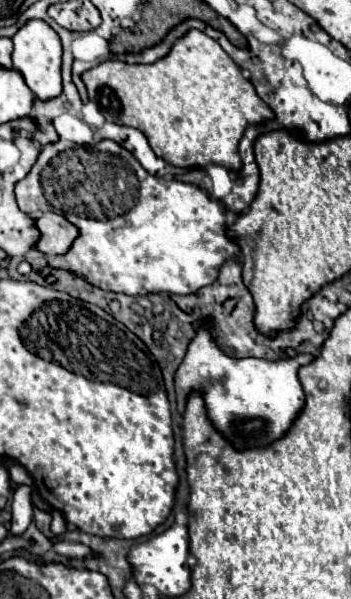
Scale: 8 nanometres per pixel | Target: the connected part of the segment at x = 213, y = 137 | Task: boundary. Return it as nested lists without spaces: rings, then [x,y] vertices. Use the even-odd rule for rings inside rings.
[[[197,29],[181,37],[171,53],[153,65],[105,61],[83,73],[83,81],[89,99],[107,121],[139,129],[155,155],[175,167],[221,165],[239,171],[237,147],[245,129],[275,115],[221,45]]]

